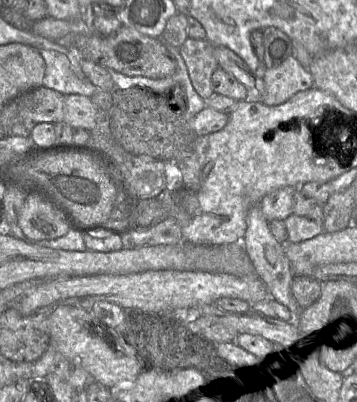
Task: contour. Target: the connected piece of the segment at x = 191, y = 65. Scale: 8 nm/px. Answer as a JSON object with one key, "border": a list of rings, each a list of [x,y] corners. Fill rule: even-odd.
{"border":[[[187,38],[180,48],[189,78],[195,91],[204,99],[212,97],[212,74],[219,68],[214,55],[215,46],[207,39]]]}

